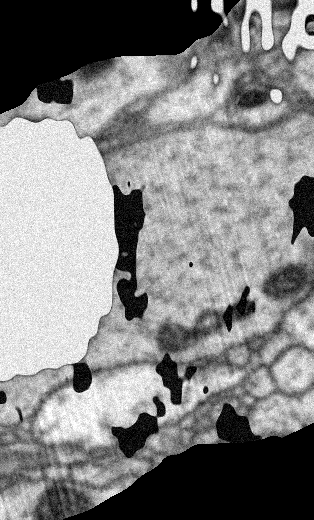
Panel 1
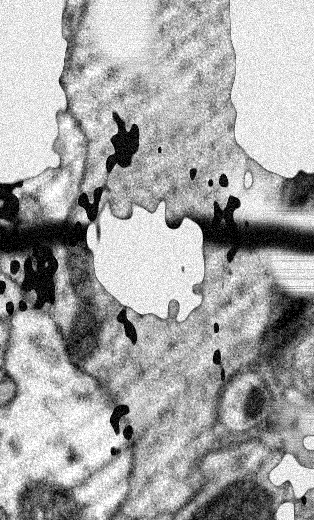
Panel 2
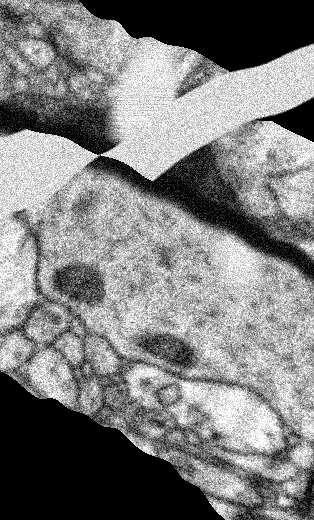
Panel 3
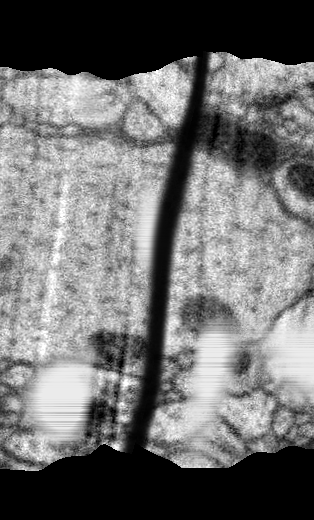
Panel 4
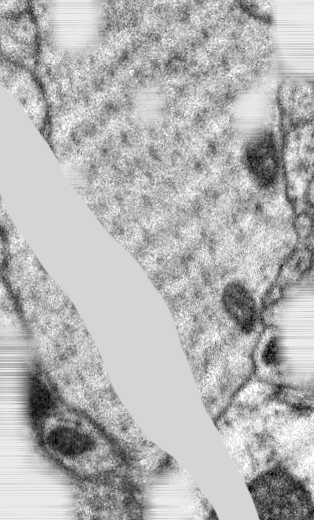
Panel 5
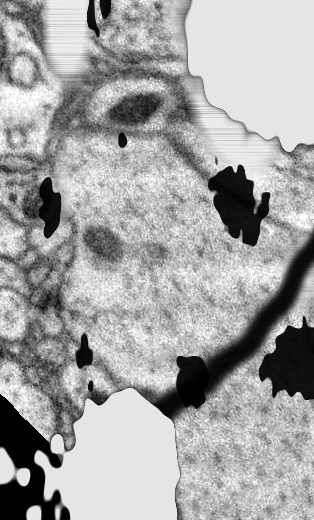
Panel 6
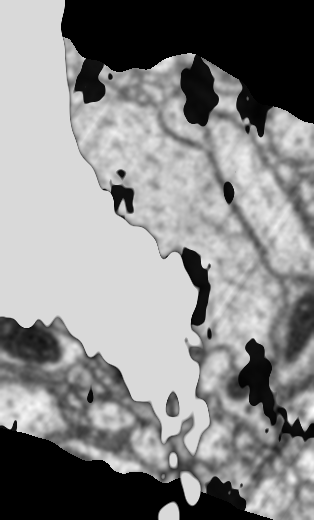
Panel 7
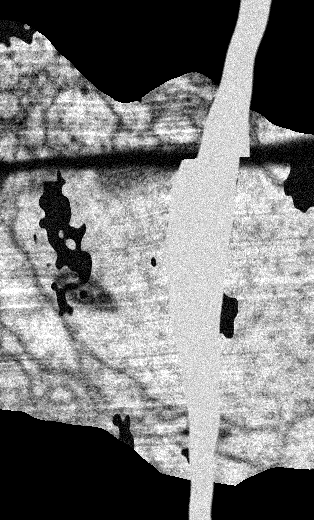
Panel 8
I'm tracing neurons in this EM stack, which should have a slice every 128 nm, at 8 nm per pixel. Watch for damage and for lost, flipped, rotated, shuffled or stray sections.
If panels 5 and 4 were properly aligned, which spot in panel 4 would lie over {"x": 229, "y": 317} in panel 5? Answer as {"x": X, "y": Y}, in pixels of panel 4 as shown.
{"x": 216, "y": 303}

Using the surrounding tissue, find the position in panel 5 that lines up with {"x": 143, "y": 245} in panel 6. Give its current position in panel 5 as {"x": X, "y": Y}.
{"x": 205, "y": 276}

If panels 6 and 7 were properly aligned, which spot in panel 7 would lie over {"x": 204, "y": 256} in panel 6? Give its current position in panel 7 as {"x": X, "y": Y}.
{"x": 173, "y": 228}

